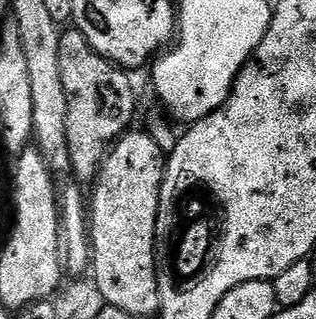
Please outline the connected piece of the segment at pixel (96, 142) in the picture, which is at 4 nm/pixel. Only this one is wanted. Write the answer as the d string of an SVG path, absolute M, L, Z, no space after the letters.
M66 28L60 36L60 81L64 83L64 100L68 100L68 124L66 135L68 136L68 152L70 153L70 170L79 178L79 183L93 183L98 167L101 166L104 155L111 145L118 141L123 134L131 129L130 121L134 118L134 86L130 83L131 75L121 66L115 66L84 36L77 28Z

